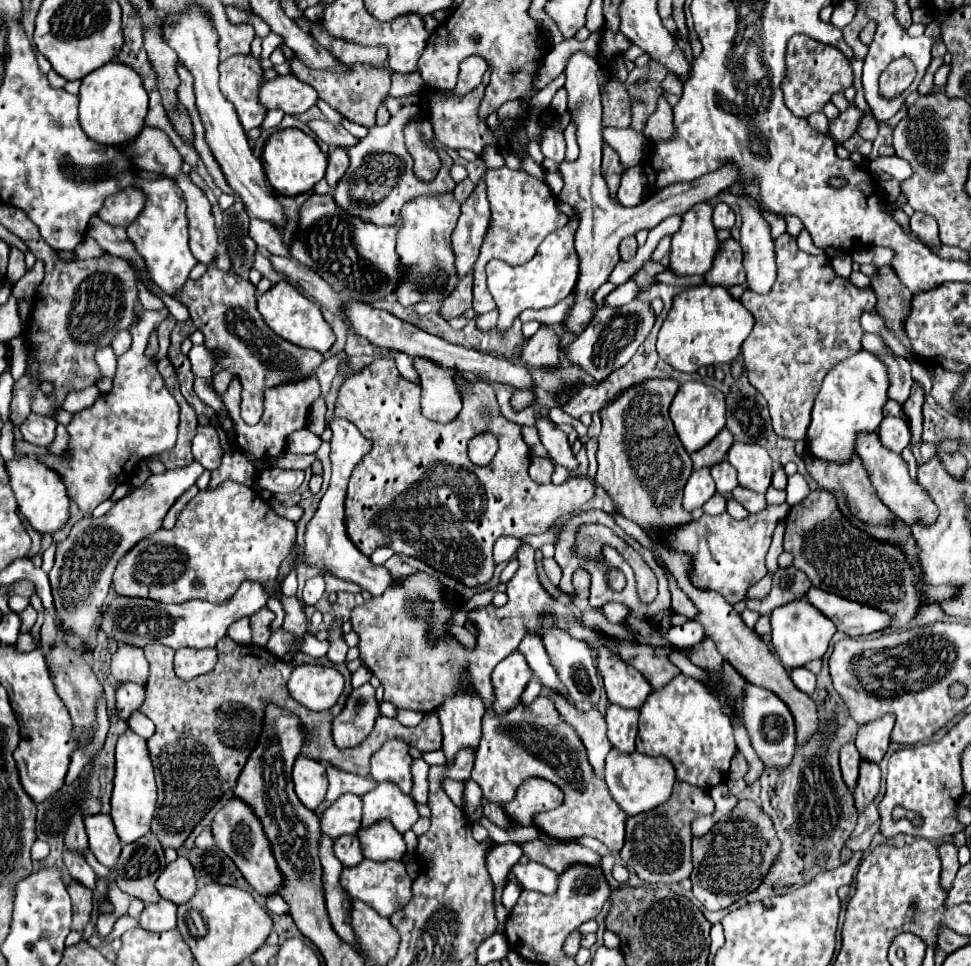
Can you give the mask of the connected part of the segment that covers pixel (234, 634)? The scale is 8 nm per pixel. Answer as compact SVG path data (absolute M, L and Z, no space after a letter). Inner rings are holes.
M246 616L244 620L236 620L236 624L230 624L230 628L228 628L228 636L230 636L236 644L244 644L244 646L248 646L250 640L252 640L250 618Z

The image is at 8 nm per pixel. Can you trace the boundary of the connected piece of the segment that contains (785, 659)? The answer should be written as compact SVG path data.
M806 598L788 602L780 608L776 608L770 616L770 622L772 622L774 650L786 668L798 668L810 660L822 658L836 632L836 626L832 624L832 620L828 620L820 610L816 610L812 604L808 604Z

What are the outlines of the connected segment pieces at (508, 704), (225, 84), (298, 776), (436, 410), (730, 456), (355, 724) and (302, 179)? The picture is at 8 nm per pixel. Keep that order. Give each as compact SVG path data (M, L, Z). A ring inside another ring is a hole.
M512 652L494 668L492 710L496 712L496 716L504 716L518 704L520 694L524 692L530 678L532 678L532 670L520 652Z
M252 54L232 56L220 62L220 90L234 104L246 132L260 126L268 114L268 108L256 100L260 84L264 84L264 70L260 60L256 60Z
M298 756L294 762L292 780L296 786L296 796L306 808L316 810L324 802L326 788L328 788L324 764L310 760L306 756Z
M412 358L412 362L422 386L422 414L428 420L440 424L452 422L463 407L462 398L454 382L458 370L444 368L424 358Z
M736 442L728 450L726 460L736 468L738 484L742 488L754 490L758 494L764 494L768 490L774 468L768 452L762 446Z
M370 684L354 688L340 716L332 722L332 736L338 748L354 748L372 732L380 716L376 692Z
M296 128L274 130L262 150L262 166L268 176L268 182L282 196L298 196L302 192L312 190L314 184L318 184L324 178L326 164L328 160L322 154L320 146L308 134Z

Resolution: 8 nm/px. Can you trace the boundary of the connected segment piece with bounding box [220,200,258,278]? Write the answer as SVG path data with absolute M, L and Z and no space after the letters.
M236 200L234 206L230 206L228 210L224 210L224 220L220 228L222 234L226 236L226 246L232 260L232 272L236 272L242 278L248 276L254 264L254 254L258 250L256 242L248 234L248 226L250 218L240 200Z

